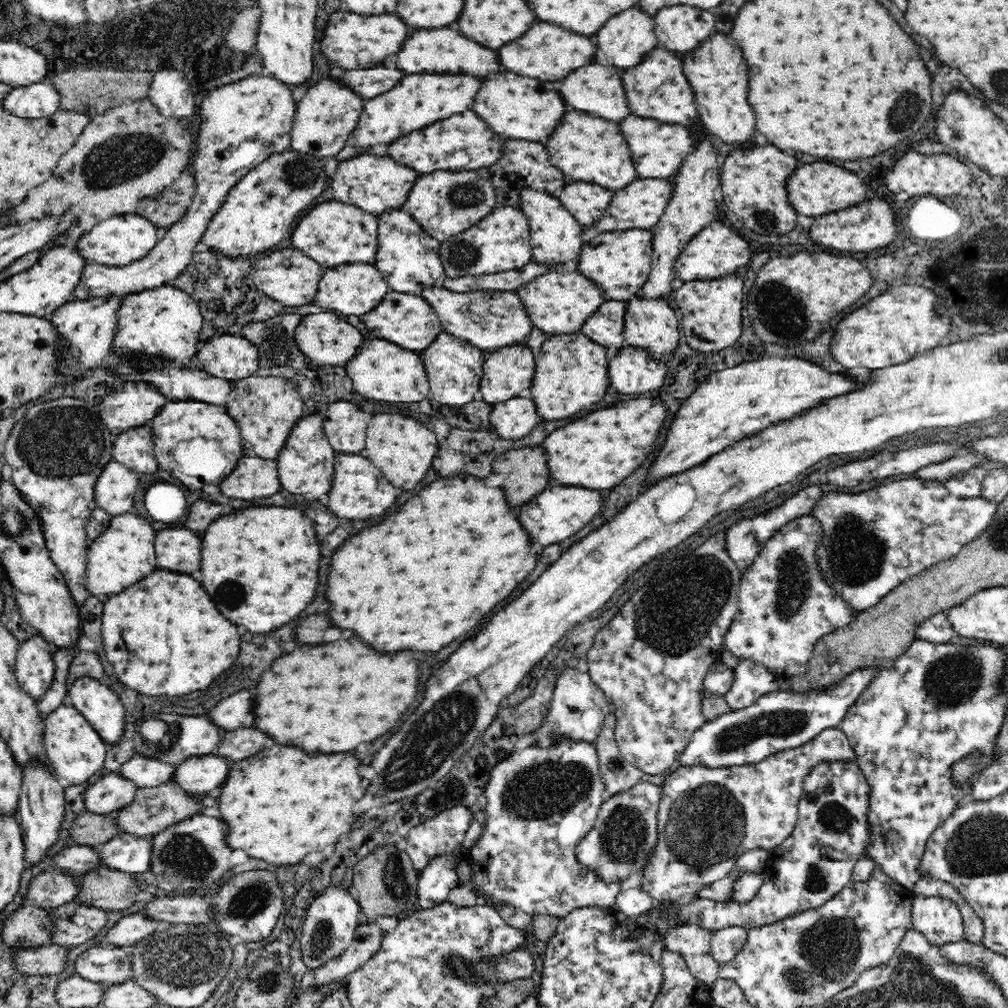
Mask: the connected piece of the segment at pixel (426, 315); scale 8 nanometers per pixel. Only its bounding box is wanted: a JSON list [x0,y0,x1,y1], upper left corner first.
[362,290,442,350]

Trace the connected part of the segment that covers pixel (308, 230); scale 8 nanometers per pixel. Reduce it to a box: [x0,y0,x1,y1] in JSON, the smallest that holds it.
[292,198,378,268]

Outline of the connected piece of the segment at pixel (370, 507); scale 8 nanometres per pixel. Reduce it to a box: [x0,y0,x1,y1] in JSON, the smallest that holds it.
[328,454,396,520]

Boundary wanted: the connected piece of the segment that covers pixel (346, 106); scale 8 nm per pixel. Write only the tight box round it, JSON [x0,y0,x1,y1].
[290,78,365,160]

